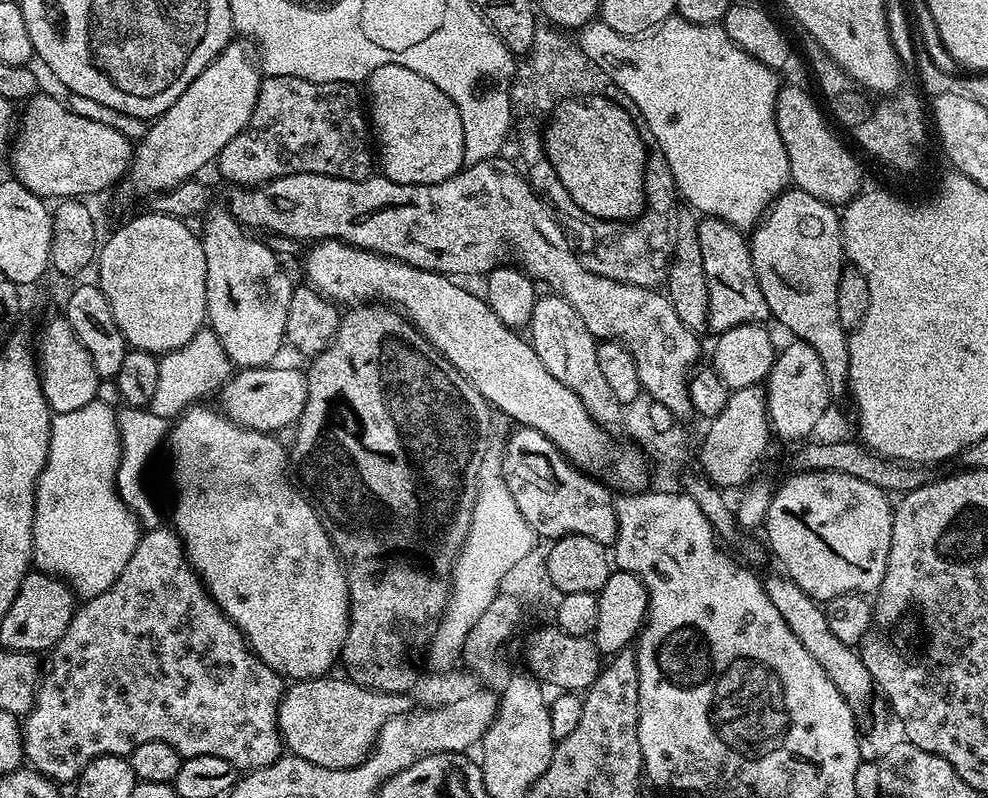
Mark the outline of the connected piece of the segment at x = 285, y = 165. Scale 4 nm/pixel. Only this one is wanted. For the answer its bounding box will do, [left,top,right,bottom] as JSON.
[218,76,374,186]

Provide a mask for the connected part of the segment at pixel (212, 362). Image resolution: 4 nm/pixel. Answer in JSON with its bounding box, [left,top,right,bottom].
[148,330,234,418]

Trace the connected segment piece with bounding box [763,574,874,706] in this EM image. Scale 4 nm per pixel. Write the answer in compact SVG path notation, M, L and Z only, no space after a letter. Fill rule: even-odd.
M783 574L765 575L763 581L770 602L774 602L774 606L778 606L778 614L782 614L782 618L786 618L786 626L790 626L790 630L794 630L798 642L802 642L802 646L806 646L810 658L814 658L814 662L818 662L818 666L822 666L822 670L826 670L826 678L830 678L830 682L834 682L838 694L842 694L842 698L853 706L867 705L874 696L870 670L866 670L859 651L853 645L841 642L834 635L834 630L830 630L830 622L826 622L826 614L821 601L806 594L806 590L799 588L794 581L789 580Z

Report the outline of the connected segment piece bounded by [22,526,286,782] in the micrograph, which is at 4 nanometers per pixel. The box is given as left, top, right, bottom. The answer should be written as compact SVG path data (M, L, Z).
M161 526L145 531L141 535L134 554L130 554L130 562L126 562L126 570L102 594L83 601L72 614L72 621L66 626L66 634L56 647L51 649L52 661L46 664L46 671L36 690L36 707L23 717L22 731L24 734L24 754L27 763L51 780L63 782L75 781L80 771L94 758L99 756L126 756L132 755L132 751L142 742L162 742L172 748L177 748L181 757L213 756L214 758L226 758L238 770L251 770L253 768L265 768L270 766L282 755L282 741L280 727L278 726L278 710L280 700L284 697L286 687L285 677L277 674L266 662L262 662L256 653L248 647L244 634L230 622L230 618L212 600L211 594L205 590L204 584L196 571L192 569L188 554L184 550L184 543L176 535L171 527Z

